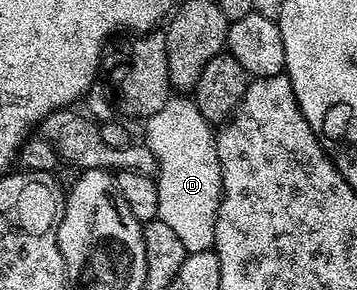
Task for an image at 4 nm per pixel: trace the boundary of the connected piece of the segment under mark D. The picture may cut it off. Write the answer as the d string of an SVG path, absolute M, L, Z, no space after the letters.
M169 97L166 105L149 117L143 127L148 138L146 145L156 158L158 217L170 225L188 252L213 250L216 245L214 225L224 192L213 124L198 113L195 98Z

